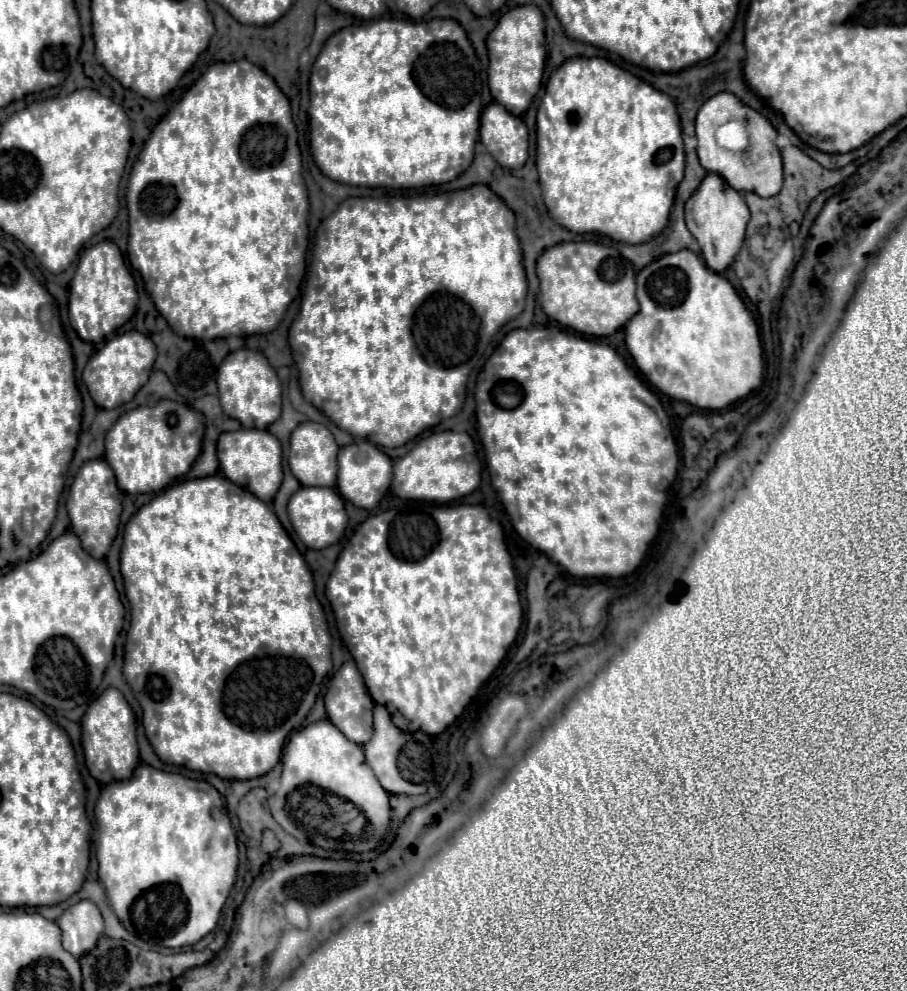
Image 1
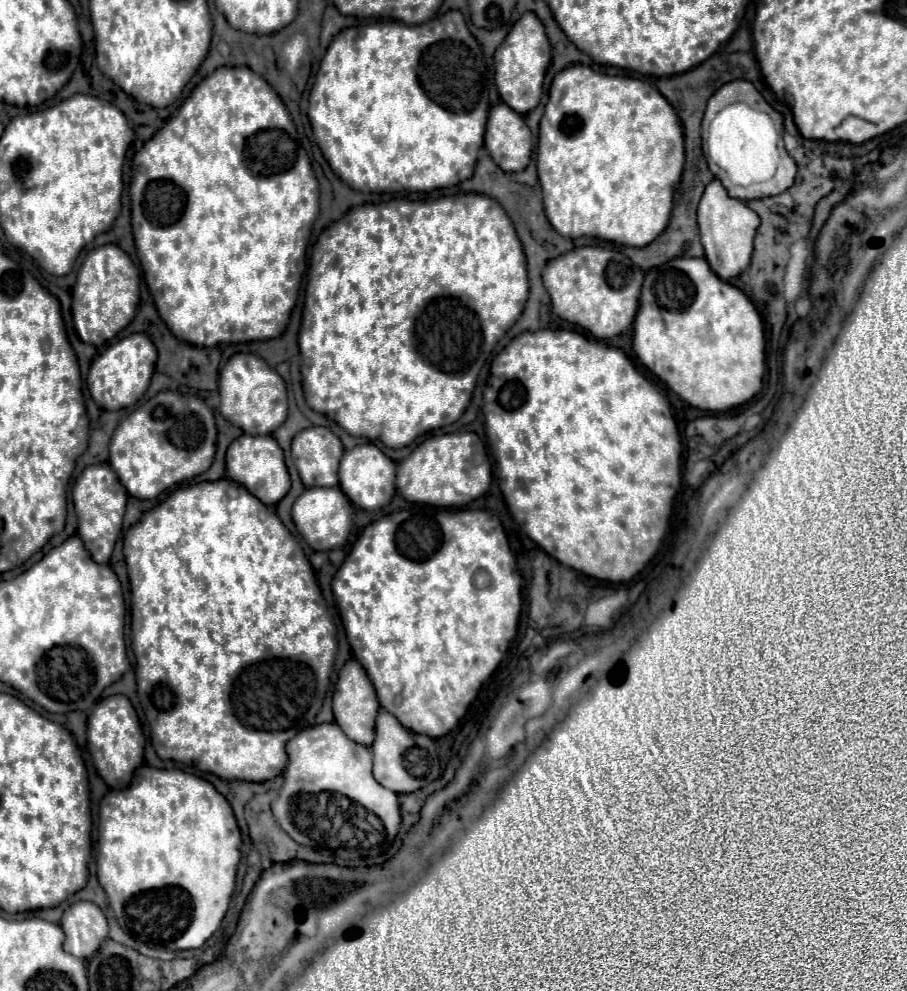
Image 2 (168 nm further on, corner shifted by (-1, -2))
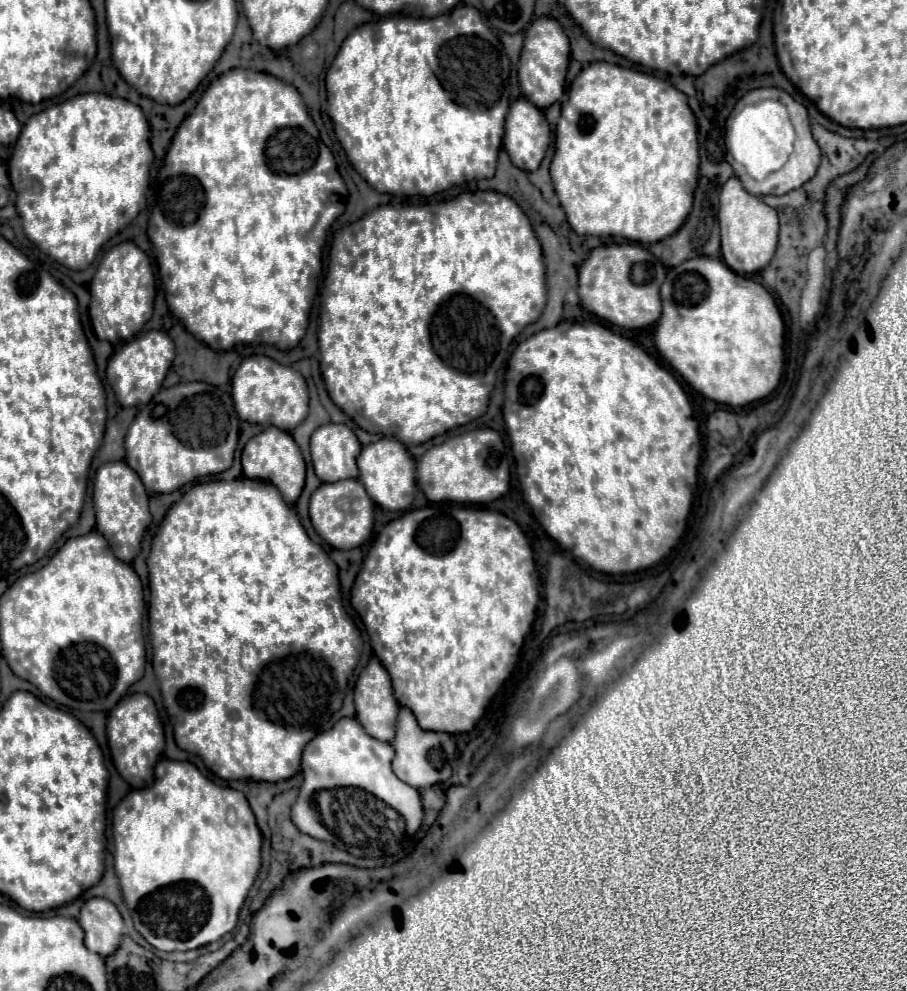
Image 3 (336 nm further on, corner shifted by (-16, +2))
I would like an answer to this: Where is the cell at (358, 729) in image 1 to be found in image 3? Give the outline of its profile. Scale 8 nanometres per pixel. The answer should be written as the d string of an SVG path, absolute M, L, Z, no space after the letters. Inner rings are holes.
M372 658L368 666L362 670L362 674L358 676L354 686L354 704L356 704L356 718L364 726L364 730L376 740L392 742L392 736L396 734L396 716L400 706L394 698L390 676L378 658Z

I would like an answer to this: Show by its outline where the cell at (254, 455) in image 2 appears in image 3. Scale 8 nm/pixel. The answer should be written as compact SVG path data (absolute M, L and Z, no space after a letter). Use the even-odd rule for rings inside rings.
M266 428L264 432L250 438L242 450L242 466L244 466L246 478L258 478L258 480L266 480L266 482L274 484L286 504L290 504L290 506L296 504L296 500L304 488L306 462L302 458L298 444L294 442L294 438L288 432L278 430L278 428Z

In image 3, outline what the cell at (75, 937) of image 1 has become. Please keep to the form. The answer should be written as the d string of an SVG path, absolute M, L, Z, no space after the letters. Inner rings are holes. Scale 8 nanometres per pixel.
M90 898L82 906L78 922L86 932L84 944L90 952L106 958L118 948L124 934L124 920L110 900Z

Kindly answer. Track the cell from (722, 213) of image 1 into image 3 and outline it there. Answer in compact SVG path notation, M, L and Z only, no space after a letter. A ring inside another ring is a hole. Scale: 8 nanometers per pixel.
M732 176L722 186L718 222L722 236L722 260L736 274L754 274L768 266L768 262L776 252L776 242L778 242L778 214L758 196L748 194L736 176Z

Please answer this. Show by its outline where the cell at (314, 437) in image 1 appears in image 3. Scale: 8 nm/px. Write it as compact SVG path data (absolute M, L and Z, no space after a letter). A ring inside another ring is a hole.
M324 424L310 438L310 454L314 472L322 482L338 482L358 478L356 456L360 442L346 424Z

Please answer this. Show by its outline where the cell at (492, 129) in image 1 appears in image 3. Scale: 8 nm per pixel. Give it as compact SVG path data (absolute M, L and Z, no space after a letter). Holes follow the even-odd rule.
M526 98L516 100L506 116L504 150L514 166L532 172L538 170L550 144L550 124L544 112Z

